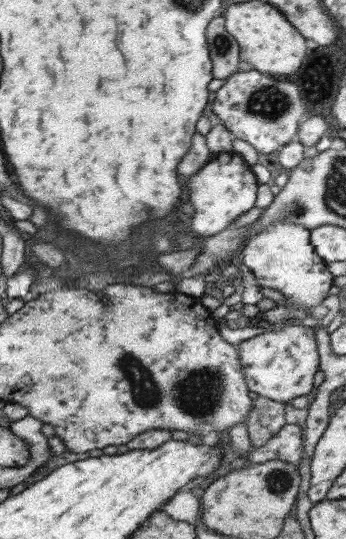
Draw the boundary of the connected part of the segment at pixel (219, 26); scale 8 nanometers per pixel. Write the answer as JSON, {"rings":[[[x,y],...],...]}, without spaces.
{"rings":[[[213,17],[205,29],[213,79],[225,79],[239,71],[241,50],[236,39],[227,31],[223,17]]]}

